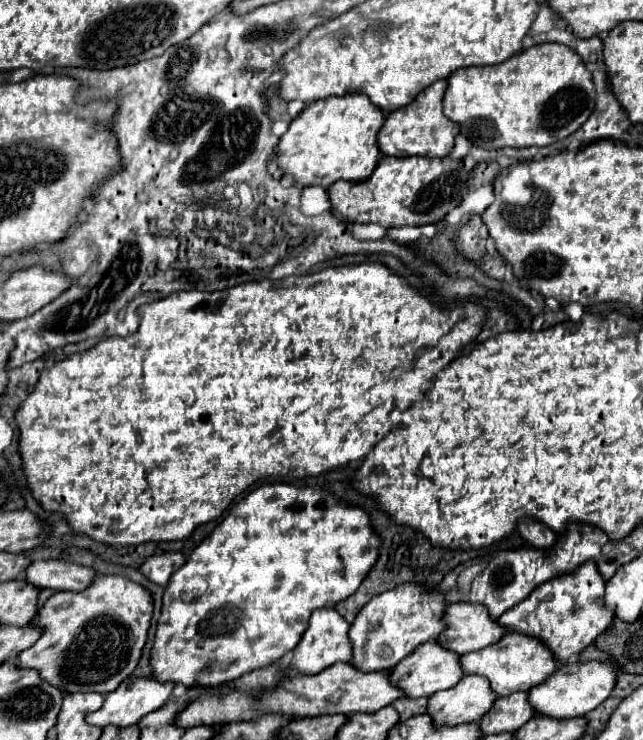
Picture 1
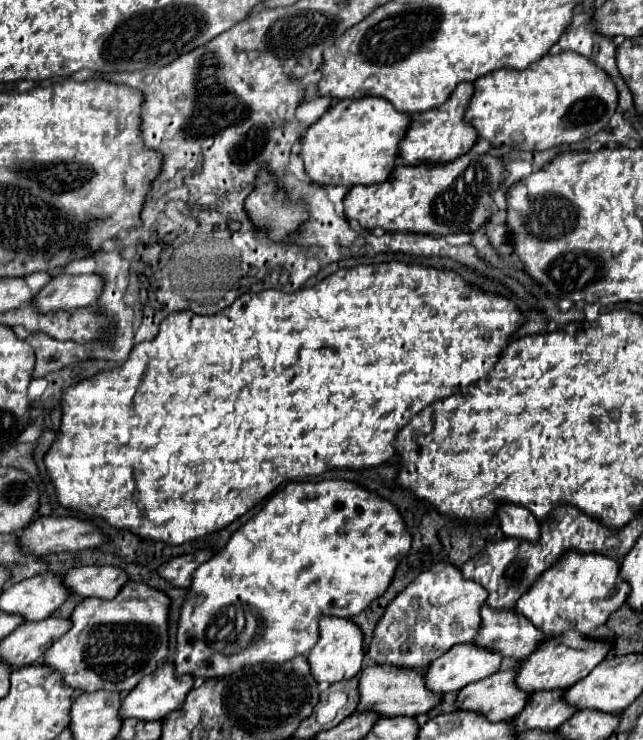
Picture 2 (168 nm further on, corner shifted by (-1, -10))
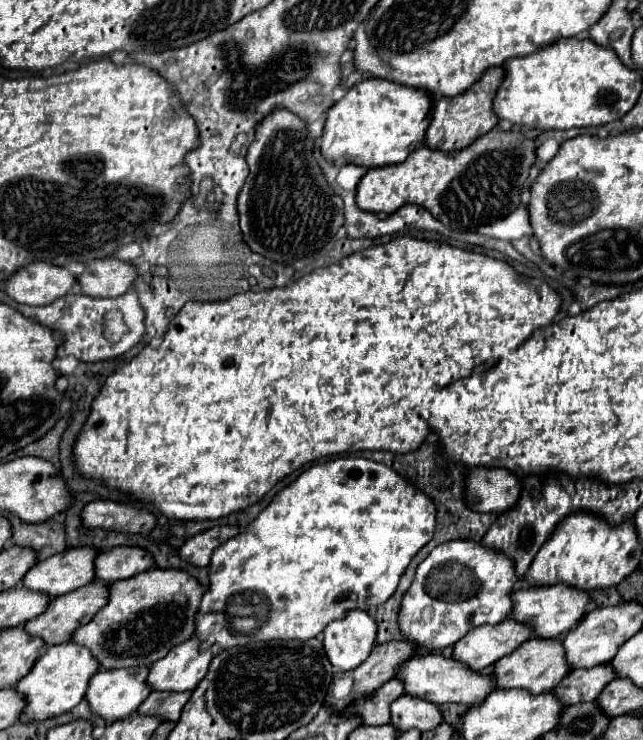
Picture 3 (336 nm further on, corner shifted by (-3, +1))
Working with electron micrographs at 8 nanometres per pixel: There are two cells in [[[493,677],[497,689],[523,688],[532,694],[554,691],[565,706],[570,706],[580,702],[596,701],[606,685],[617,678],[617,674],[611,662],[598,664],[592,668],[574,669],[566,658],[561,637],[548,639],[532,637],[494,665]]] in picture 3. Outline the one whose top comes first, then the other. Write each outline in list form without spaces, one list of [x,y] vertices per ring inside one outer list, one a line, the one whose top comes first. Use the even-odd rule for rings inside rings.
[[[532,637],[527,642],[523,642],[515,652],[501,658],[494,665],[493,677],[497,689],[523,688],[531,691],[532,694],[543,694],[543,692],[553,691],[556,685],[568,677],[573,670],[575,669],[566,658],[561,637],[548,639]]]
[[[611,662],[592,668],[576,668],[553,689],[565,706],[596,701],[606,685],[617,678]]]

